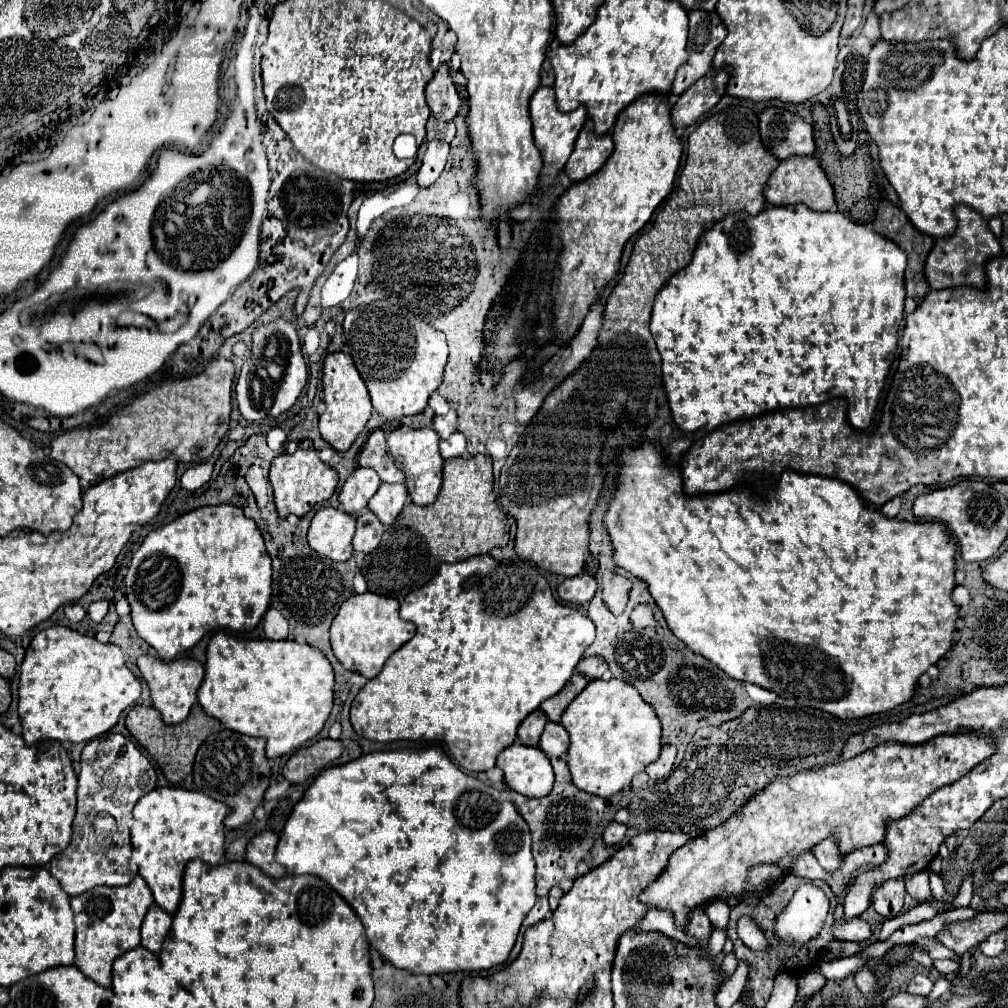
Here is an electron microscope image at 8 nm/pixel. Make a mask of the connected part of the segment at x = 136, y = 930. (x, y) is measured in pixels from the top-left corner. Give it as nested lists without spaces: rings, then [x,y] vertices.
[[[136,876],[128,886],[98,886],[70,898],[76,924],[76,966],[80,972],[102,988],[110,988],[112,962],[124,952],[140,946],[140,924],[152,904],[154,900],[150,896],[150,888],[142,876]]]

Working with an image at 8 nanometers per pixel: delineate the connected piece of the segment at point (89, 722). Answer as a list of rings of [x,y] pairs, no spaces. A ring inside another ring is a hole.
[[[50,626],[32,638],[20,666],[18,714],[24,728],[22,738],[26,744],[34,744],[38,740],[90,742],[116,726],[120,714],[140,698],[140,688],[140,680],[126,668],[118,646],[102,644],[96,638],[84,636],[66,626]]]

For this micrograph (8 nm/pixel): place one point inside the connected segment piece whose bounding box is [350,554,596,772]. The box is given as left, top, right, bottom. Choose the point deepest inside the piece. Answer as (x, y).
(491, 643)

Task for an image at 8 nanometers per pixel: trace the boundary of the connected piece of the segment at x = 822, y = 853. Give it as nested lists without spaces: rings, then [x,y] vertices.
[[[834,838],[818,844],[818,848],[814,848],[814,856],[818,858],[820,866],[822,866],[824,870],[828,870],[828,872],[834,872],[834,870],[840,866],[842,858],[844,858],[844,856],[836,850],[836,840],[834,840]]]

